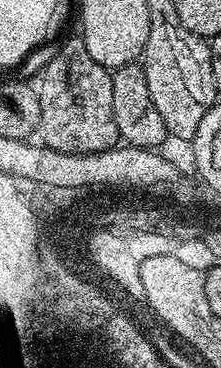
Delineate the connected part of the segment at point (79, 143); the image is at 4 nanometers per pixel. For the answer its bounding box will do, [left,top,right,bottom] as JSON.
[36,39,119,155]

